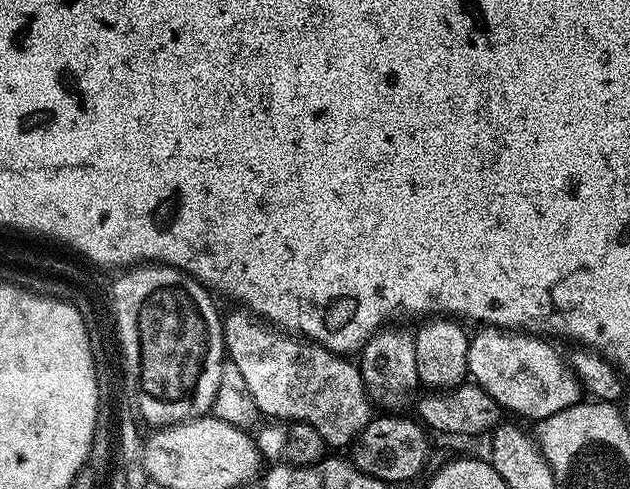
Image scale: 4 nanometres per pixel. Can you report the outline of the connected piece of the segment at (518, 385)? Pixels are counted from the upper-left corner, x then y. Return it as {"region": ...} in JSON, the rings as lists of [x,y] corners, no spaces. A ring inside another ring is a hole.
{"region":[[[490,326],[478,331],[469,339],[467,371],[470,379],[496,400],[500,408],[538,422],[584,399],[585,388],[574,367],[563,361],[562,354],[551,345],[554,343],[535,334],[512,334]]]}

